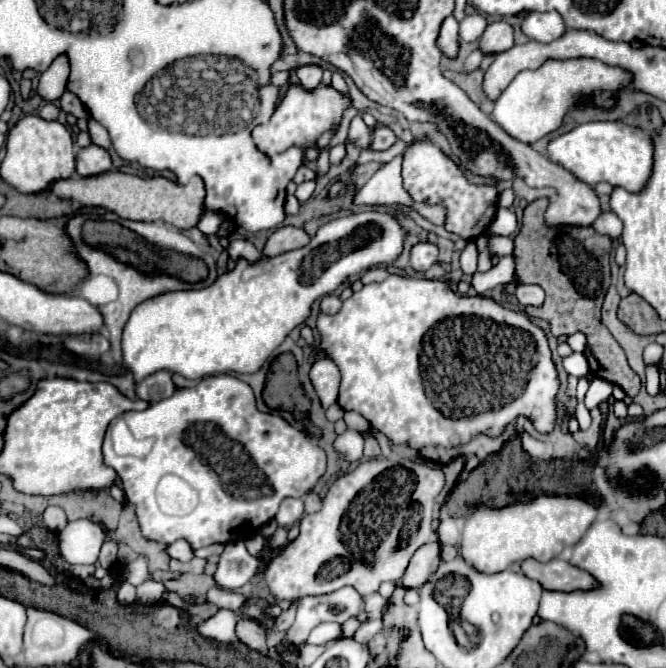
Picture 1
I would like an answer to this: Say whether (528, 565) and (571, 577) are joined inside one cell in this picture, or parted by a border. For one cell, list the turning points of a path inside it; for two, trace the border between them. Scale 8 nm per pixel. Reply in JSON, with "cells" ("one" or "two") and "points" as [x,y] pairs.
{"cells":"one","points":[[567,579]]}

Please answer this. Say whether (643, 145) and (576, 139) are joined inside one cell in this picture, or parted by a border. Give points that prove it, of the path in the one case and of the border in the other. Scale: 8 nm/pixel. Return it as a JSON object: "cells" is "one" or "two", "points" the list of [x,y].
{"cells":"one","points":[[636,140],[617,152],[602,161]]}

